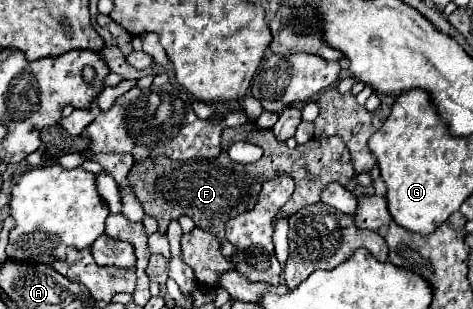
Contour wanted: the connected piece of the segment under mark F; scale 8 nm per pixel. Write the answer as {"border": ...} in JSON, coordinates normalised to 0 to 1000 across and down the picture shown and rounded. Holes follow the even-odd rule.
{"border":[[[520,395],[512,414],[486,414],[478,427],[478,466],[469,466],[474,485],[457,518],[402,518],[402,524],[368,524],[355,505],[330,505],[330,511],[309,511],[292,531],[283,531],[271,557],[271,589],[292,641],[292,654],[304,673],[309,699],[321,699],[334,712],[334,751],[347,757],[351,731],[359,712],[372,712],[376,699],[397,699],[410,712],[419,738],[431,738],[436,751],[452,757],[461,777],[474,770],[474,718],[478,706],[520,686],[541,660],[550,602],[558,583],[579,570],[584,557],[600,557],[622,576],[626,608],[622,628],[609,647],[609,686],[596,693],[622,693],[634,673],[651,660],[668,660],[677,647],[681,615],[698,589],[715,589],[719,602],[736,608],[753,634],[782,634],[791,628],[791,608],[761,608],[753,589],[753,557],[740,544],[740,505],[736,479],[723,466],[715,440],[698,440],[685,453],[655,453],[638,472],[626,472],[613,485],[605,460],[584,453],[575,421],[545,414],[533,395]],[[503,453],[524,453],[558,485],[558,505],[537,524],[537,531],[503,531],[482,511],[482,472],[503,460]]]}

